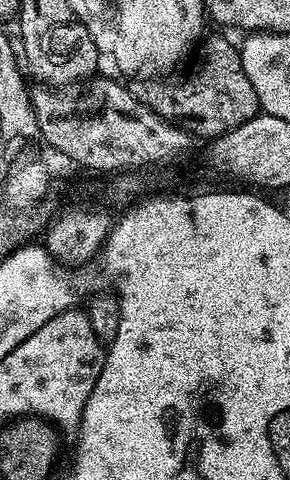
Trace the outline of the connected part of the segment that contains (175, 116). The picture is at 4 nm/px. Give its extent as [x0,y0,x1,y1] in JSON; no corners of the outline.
[127,34,260,138]

